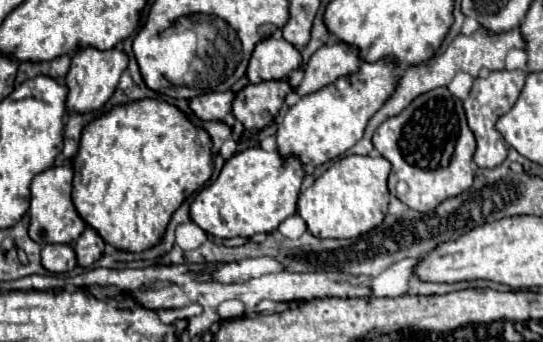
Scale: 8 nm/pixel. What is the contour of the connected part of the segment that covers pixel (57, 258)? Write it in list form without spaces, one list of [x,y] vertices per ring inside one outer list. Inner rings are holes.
[[[48,244],[42,248],[42,266],[52,274],[70,272],[76,266],[74,250],[68,244]]]

